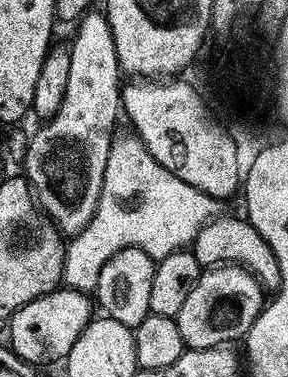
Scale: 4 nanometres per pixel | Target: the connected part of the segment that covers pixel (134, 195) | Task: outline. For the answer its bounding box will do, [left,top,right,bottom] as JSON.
[62,137,215,291]

